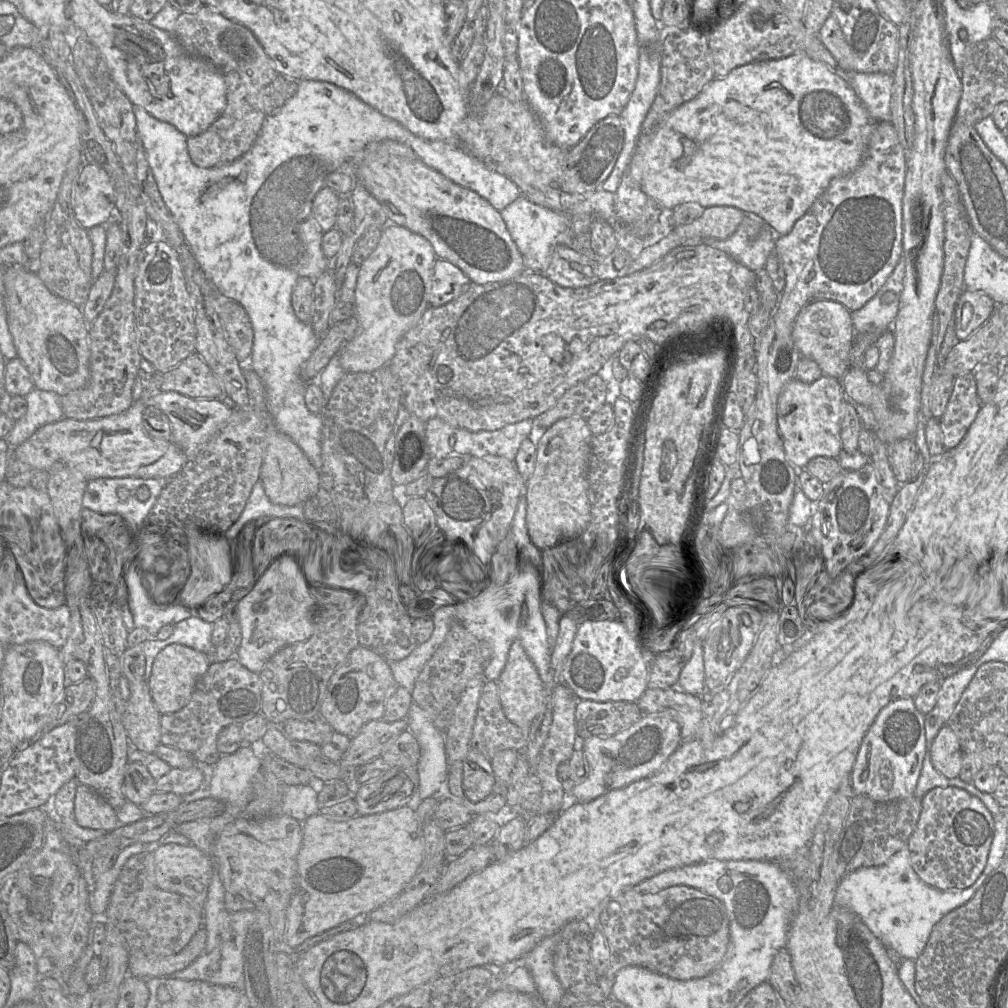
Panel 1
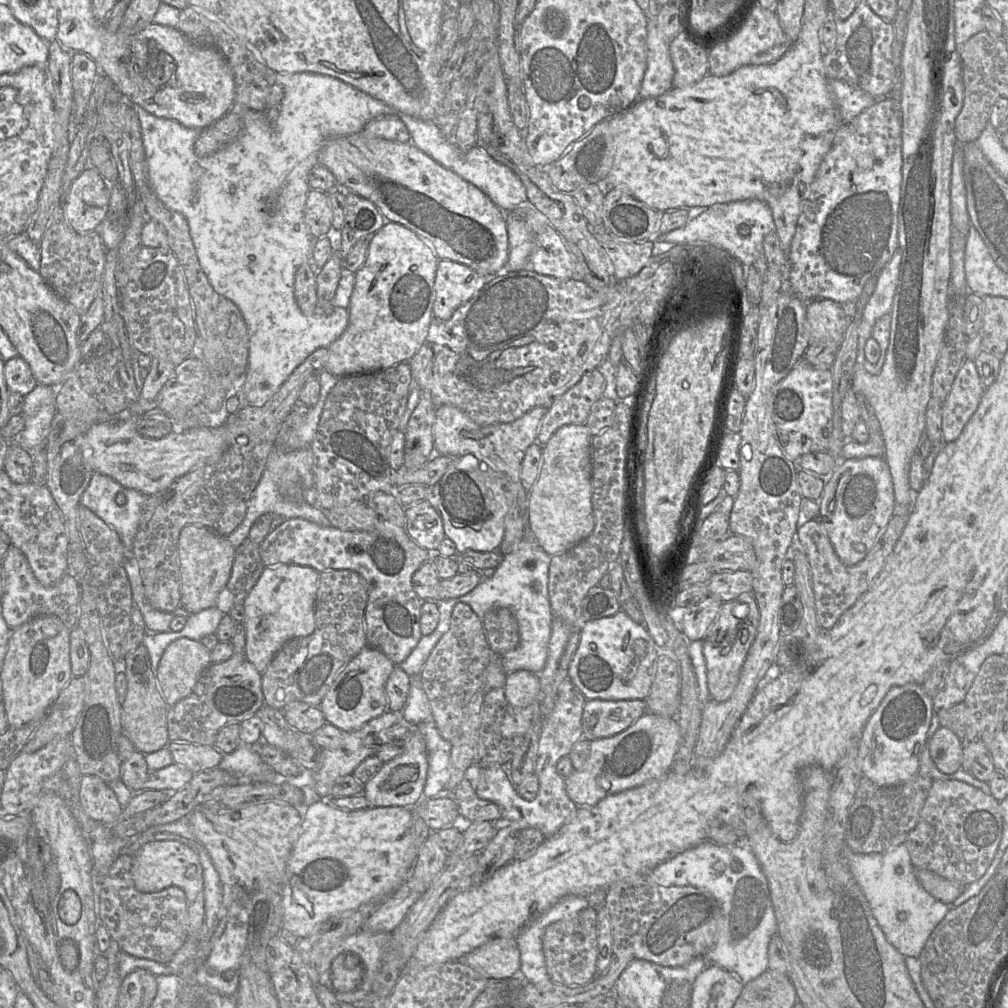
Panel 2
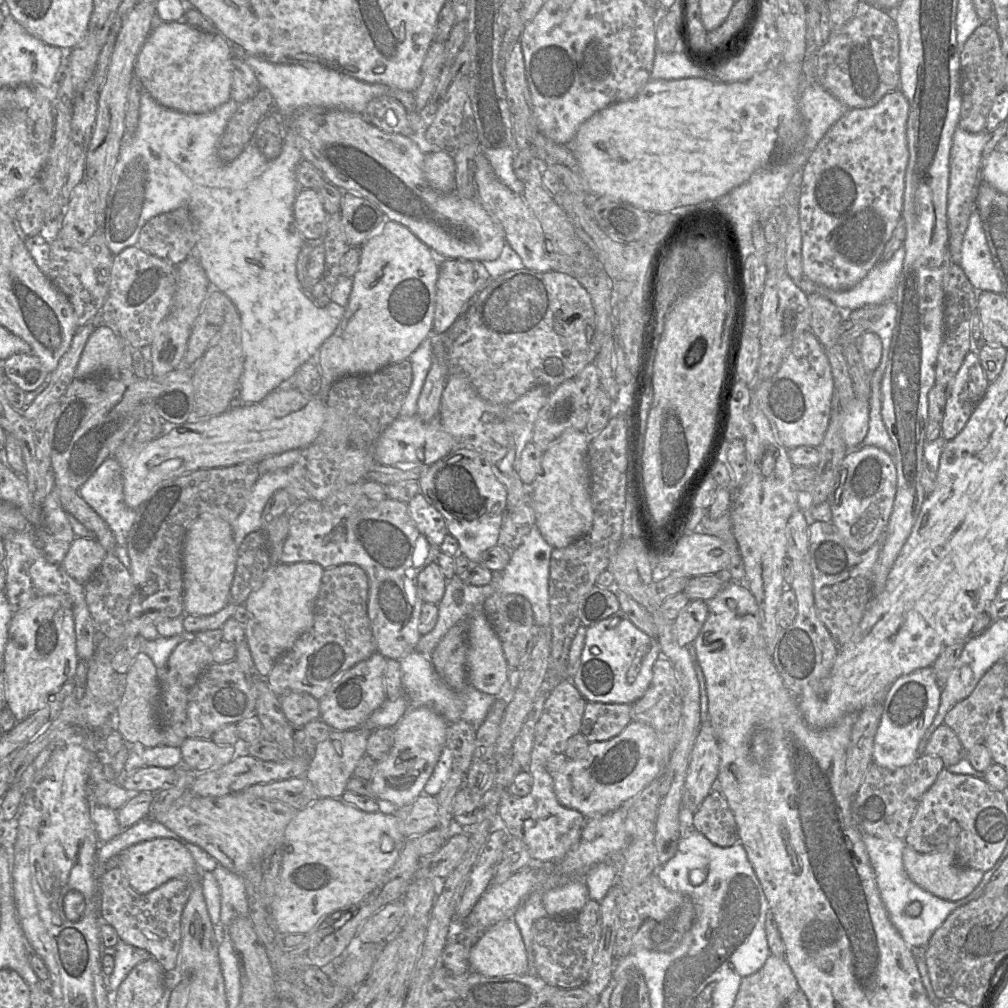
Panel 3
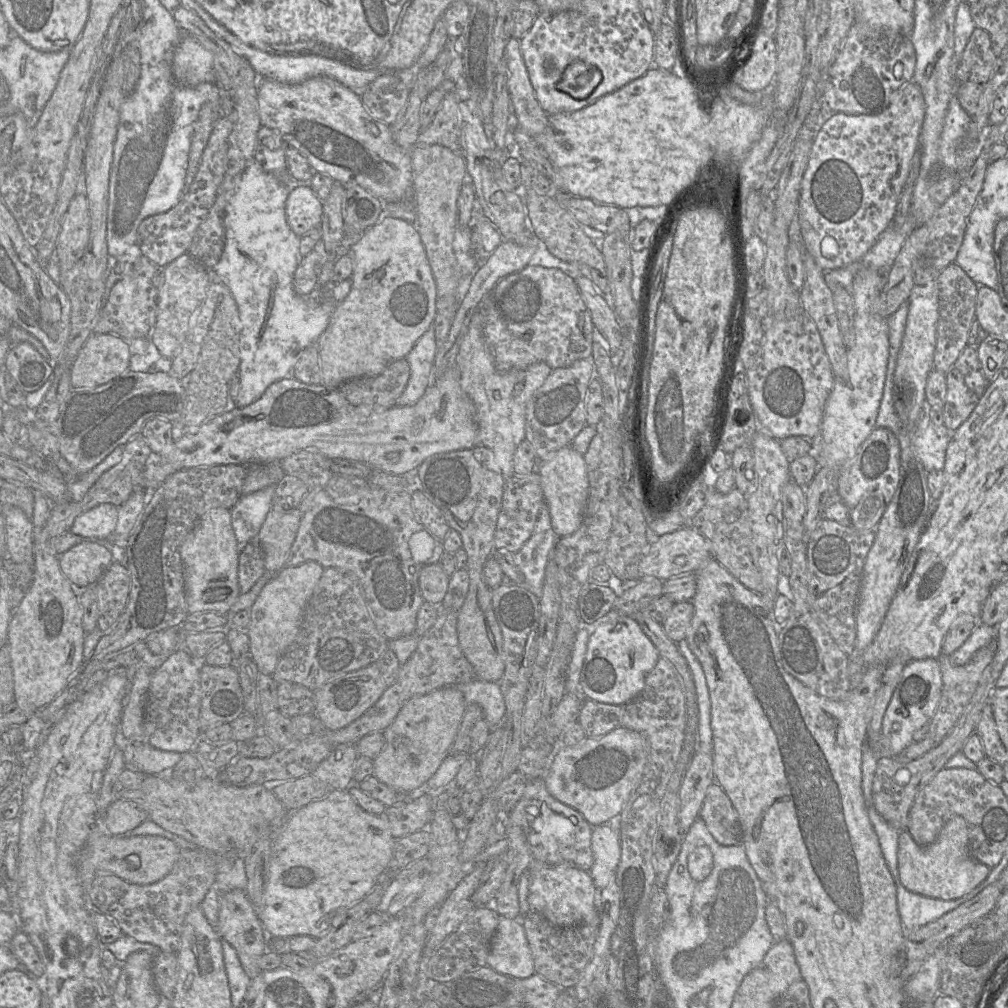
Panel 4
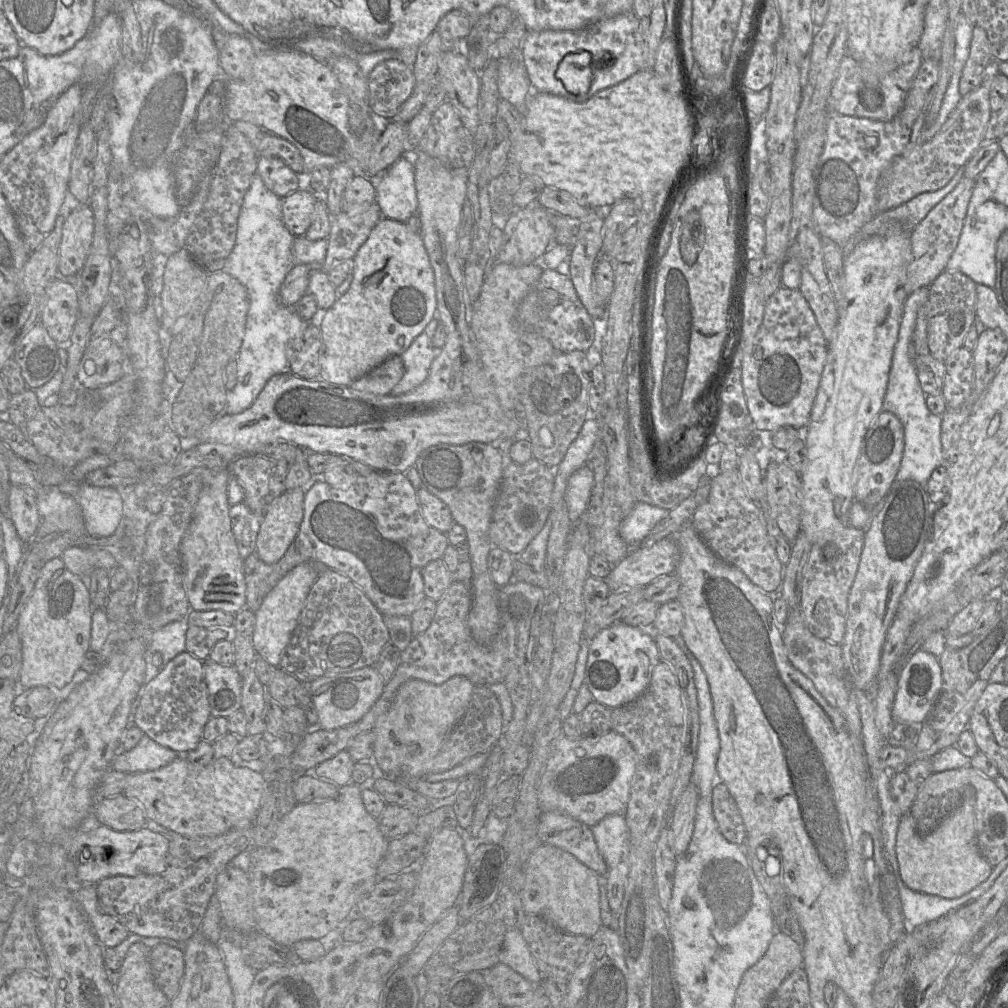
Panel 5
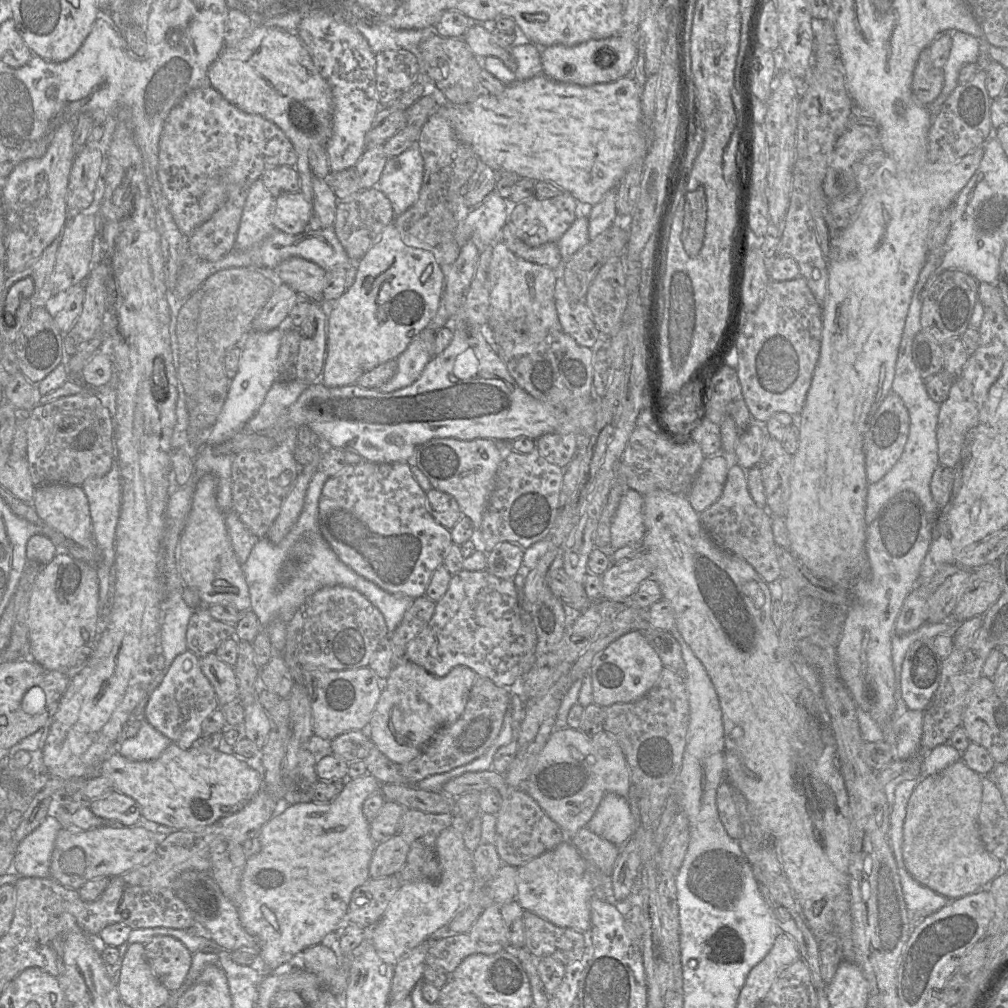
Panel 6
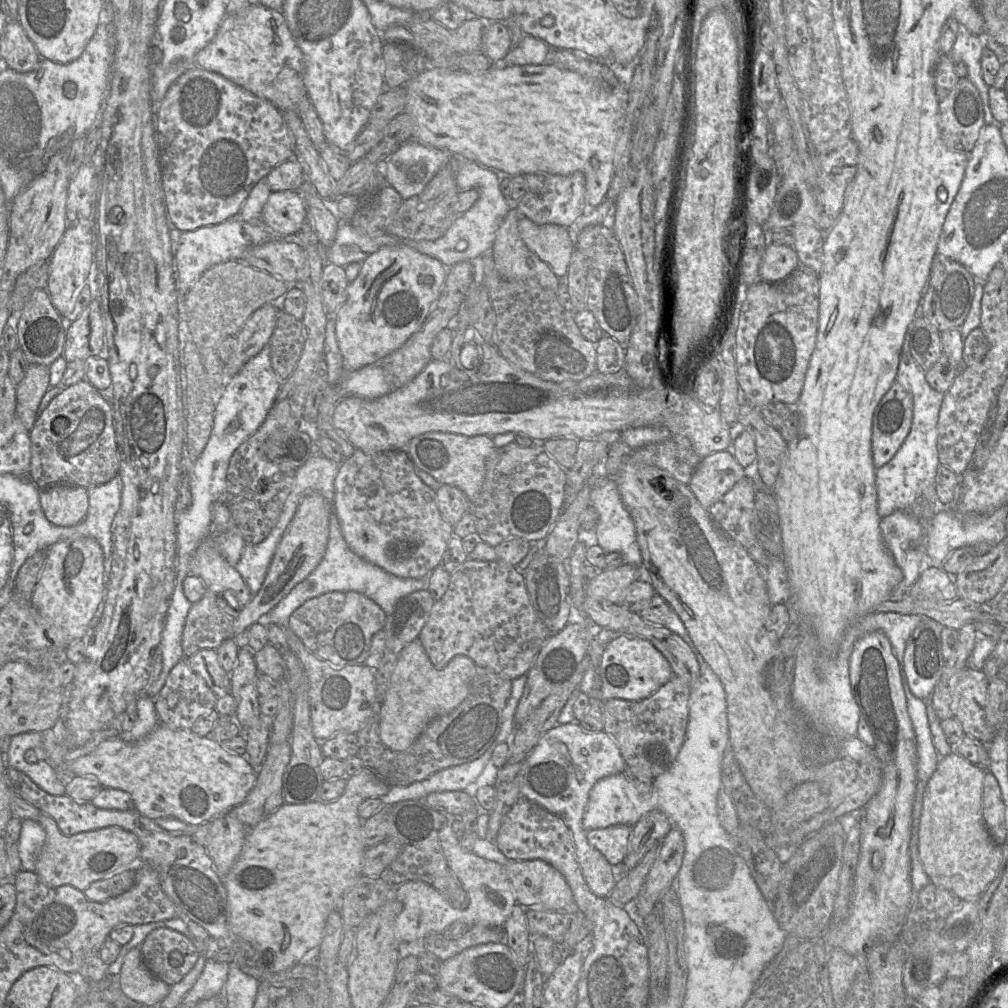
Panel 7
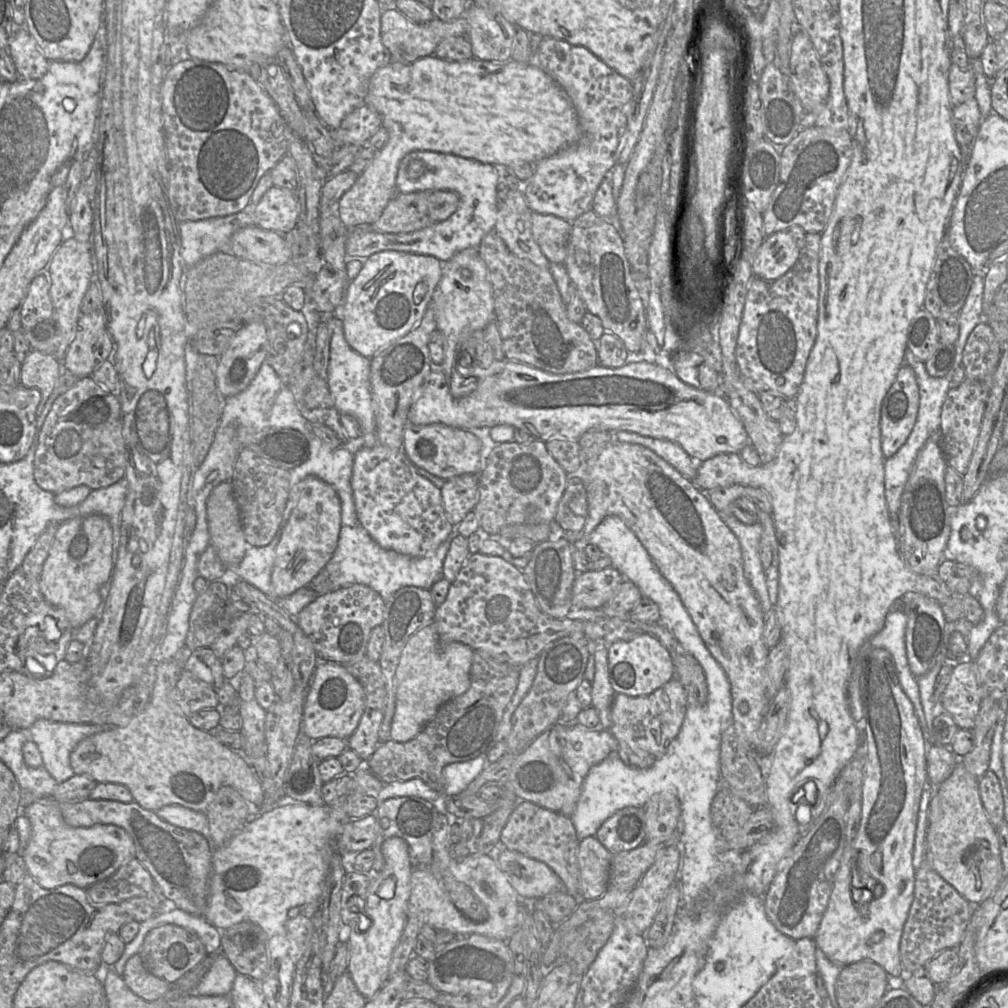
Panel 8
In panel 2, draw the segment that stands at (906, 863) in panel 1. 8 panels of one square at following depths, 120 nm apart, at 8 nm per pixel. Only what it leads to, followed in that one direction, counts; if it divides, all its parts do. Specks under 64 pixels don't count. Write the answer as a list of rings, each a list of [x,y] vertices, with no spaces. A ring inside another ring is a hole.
[[[905,843],[882,853],[872,854],[854,853],[844,846],[844,856],[879,927],[887,940],[904,957],[919,958],[931,933],[947,912],[977,895],[998,869],[991,867],[987,874],[985,872],[978,880],[965,886],[961,895],[952,903],[943,903],[932,897],[917,881],[916,869],[911,863]],[[900,912],[906,914],[902,920],[898,917]]]

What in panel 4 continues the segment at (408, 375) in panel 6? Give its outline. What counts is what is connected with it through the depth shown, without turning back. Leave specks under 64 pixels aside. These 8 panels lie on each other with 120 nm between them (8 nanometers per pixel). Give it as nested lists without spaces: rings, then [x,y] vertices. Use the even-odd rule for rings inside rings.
[[[433,325],[421,336],[405,357],[410,367],[408,383],[396,405],[411,406],[418,402],[431,384],[431,372],[438,347]]]

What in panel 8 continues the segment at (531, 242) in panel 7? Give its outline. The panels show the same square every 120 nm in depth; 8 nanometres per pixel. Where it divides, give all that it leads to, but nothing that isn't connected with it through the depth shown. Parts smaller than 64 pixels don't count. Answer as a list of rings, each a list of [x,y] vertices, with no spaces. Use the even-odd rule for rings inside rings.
[[[532,211],[531,230],[535,242],[548,261],[564,264],[571,222],[552,214]]]

